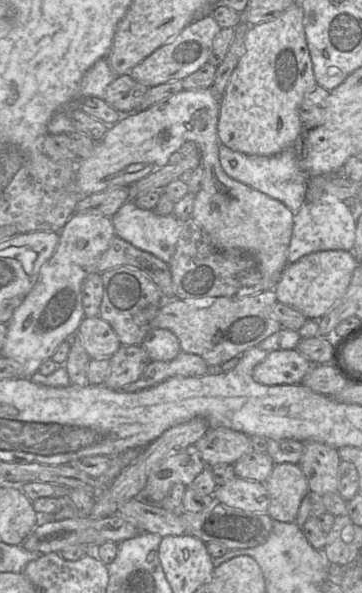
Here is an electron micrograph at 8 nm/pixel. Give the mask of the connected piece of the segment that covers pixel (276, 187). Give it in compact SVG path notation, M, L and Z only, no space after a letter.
M220 143L219 160L229 177L281 201L292 212L297 212L305 202L309 176L299 166L295 145L275 155L258 156L233 151Z

